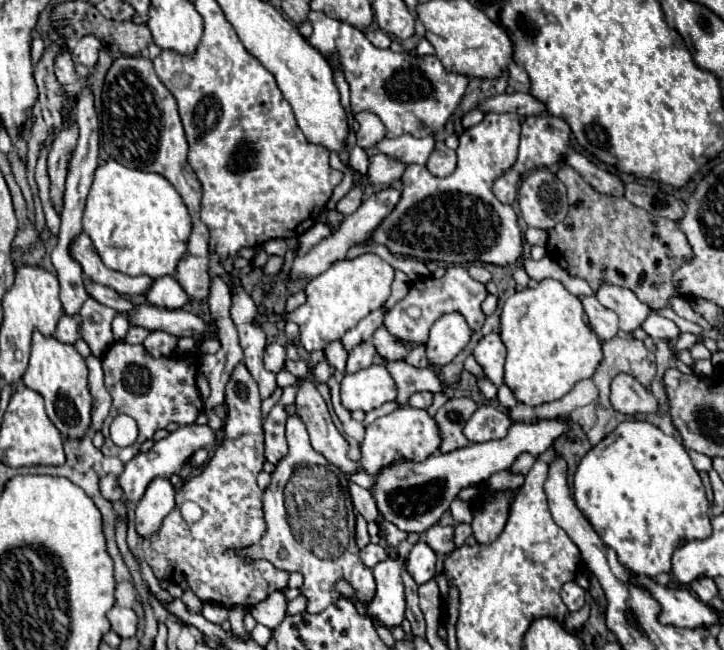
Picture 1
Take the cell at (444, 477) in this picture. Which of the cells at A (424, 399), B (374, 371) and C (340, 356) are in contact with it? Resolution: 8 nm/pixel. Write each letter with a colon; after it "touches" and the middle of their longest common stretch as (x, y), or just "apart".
A: apart
B: apart
C: apart

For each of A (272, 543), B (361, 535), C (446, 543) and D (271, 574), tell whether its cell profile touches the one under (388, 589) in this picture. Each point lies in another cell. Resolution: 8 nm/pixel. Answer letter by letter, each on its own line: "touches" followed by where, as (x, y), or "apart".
A: touches (375, 586)
B: apart
C: apart
D: apart

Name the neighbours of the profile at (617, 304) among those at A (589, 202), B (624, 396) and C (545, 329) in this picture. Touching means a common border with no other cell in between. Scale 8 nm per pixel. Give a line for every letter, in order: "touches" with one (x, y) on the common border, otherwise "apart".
A: touches (628, 289)
B: apart
C: apart

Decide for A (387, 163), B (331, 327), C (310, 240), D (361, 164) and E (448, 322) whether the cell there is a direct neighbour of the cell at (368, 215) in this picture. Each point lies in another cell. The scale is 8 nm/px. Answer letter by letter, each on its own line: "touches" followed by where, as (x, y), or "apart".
A: touches (386, 186)
B: touches (326, 268)
C: touches (316, 244)
D: apart
E: apart

